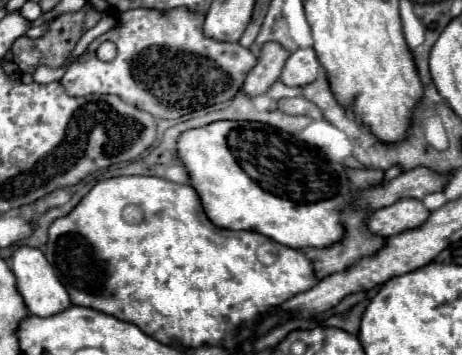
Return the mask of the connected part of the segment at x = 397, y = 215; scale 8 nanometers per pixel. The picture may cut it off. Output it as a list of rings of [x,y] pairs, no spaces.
[[[404,198],[392,206],[376,210],[368,218],[368,228],[370,228],[370,232],[374,232],[382,238],[390,238],[404,230],[422,226],[428,220],[428,216],[430,216],[430,210],[426,210],[420,200]]]

